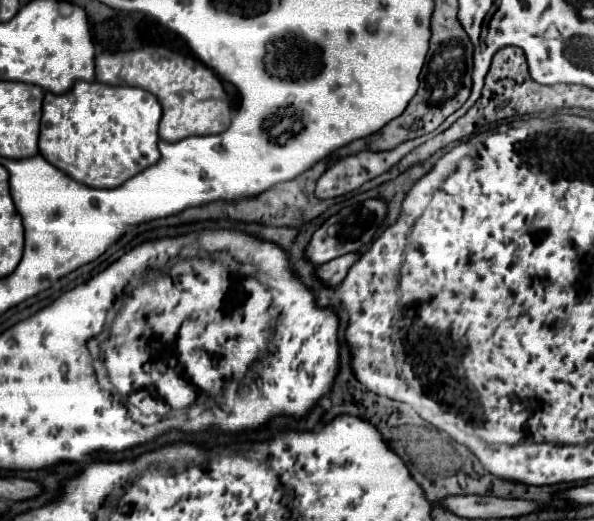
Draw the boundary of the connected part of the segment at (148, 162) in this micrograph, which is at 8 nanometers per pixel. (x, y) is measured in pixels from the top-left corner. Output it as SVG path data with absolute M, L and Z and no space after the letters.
M77 82L67 94L45 94L39 154L63 170L73 180L91 188L117 188L125 180L153 166L159 154L157 126L161 120L161 106L153 94L143 88L131 86L107 86L101 82Z

